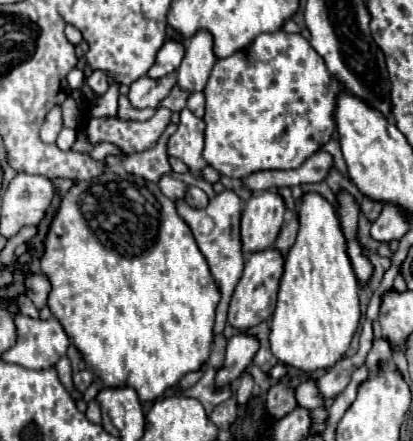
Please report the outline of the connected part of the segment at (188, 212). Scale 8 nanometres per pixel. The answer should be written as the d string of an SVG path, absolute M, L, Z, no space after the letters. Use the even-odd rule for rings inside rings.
M223 190L221 194L217 194L215 198L209 200L207 208L203 210L193 210L191 206L187 206L183 202L183 198L177 198L175 200L177 204L177 212L179 216L189 224L189 228L193 230L193 236L197 240L197 246L199 250L203 252L203 256L207 258L207 264L211 268L211 274L213 274L213 280L215 284L219 286L219 292L221 292L221 300L219 300L219 306L217 306L217 320L215 320L215 334L221 334L223 328L225 328L225 322L227 322L227 308L229 308L229 300L231 300L231 294L235 290L235 284L239 282L241 278L241 270L243 270L243 264L245 264L245 258L243 258L243 250L241 250L241 234L239 234L239 222L241 222L241 212L243 212L243 202L241 198L233 192L233 190ZM209 216L213 220L213 230L209 234L201 234L199 232L199 222Z

